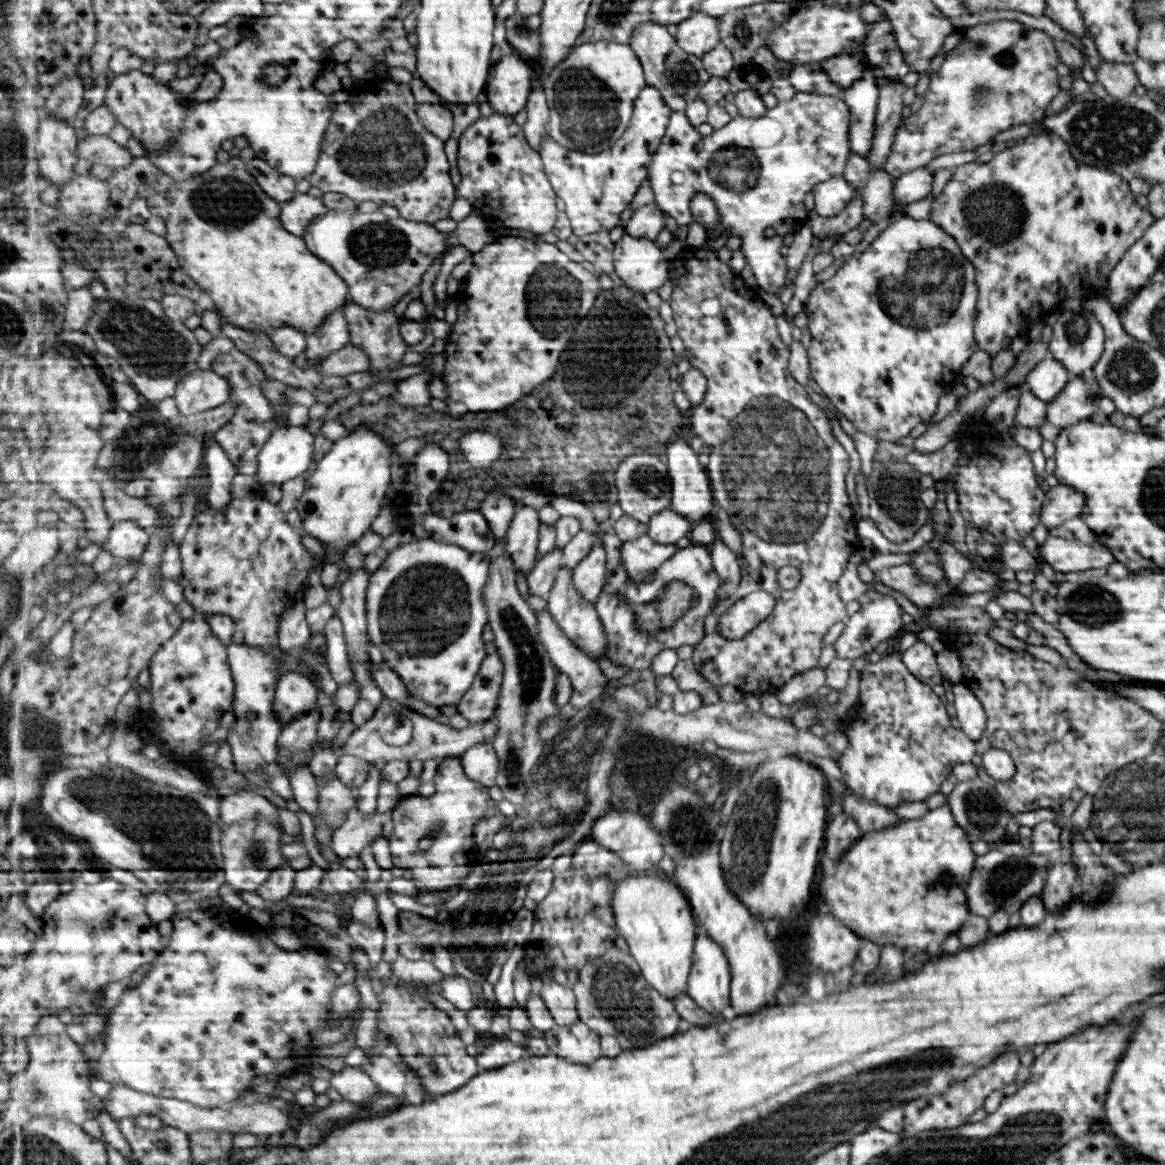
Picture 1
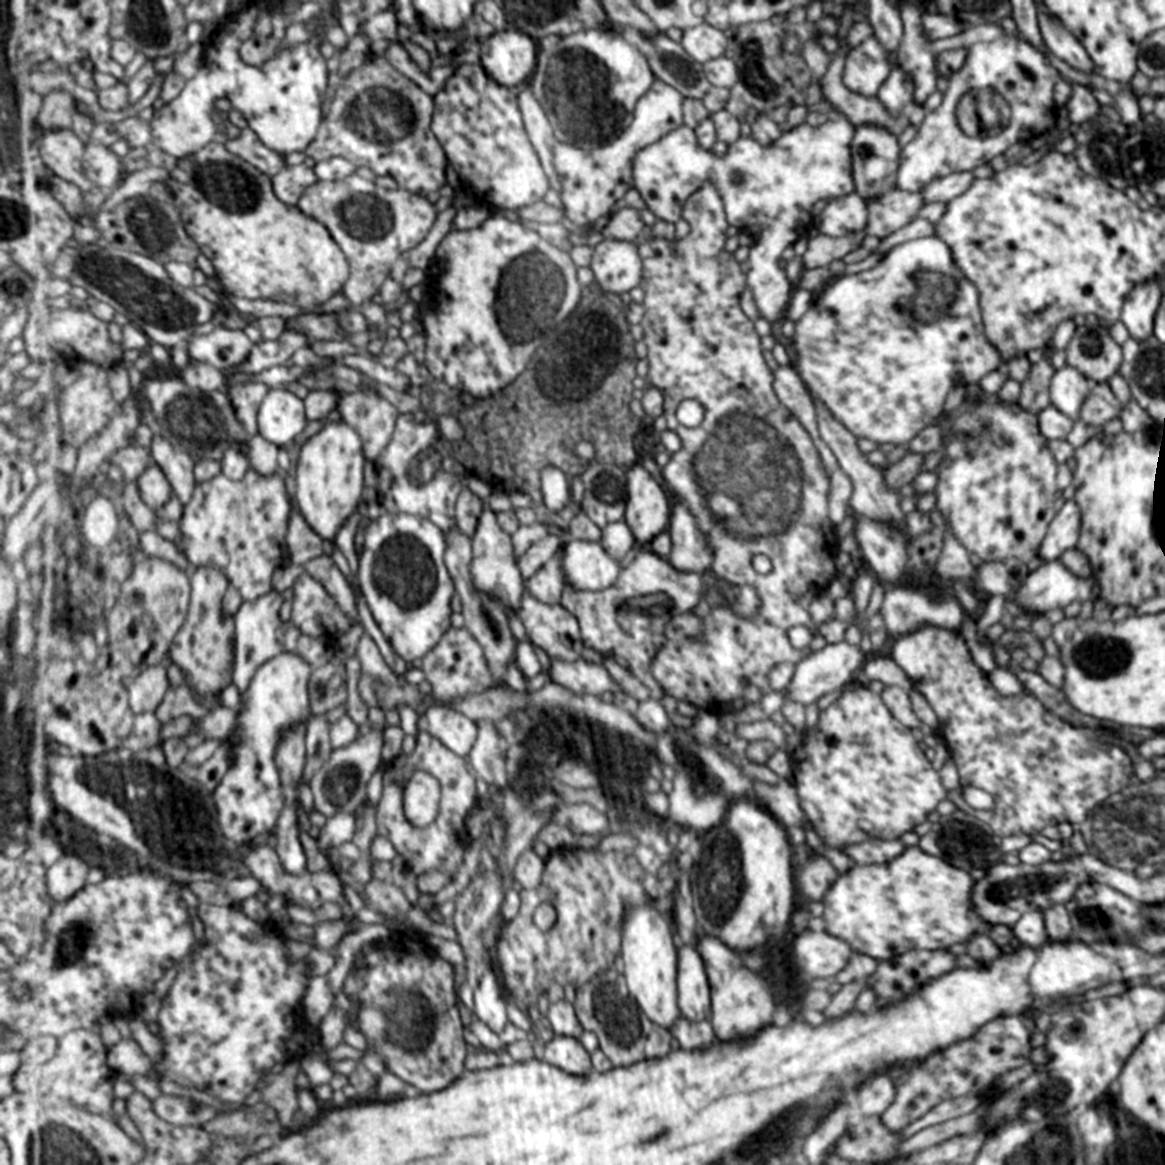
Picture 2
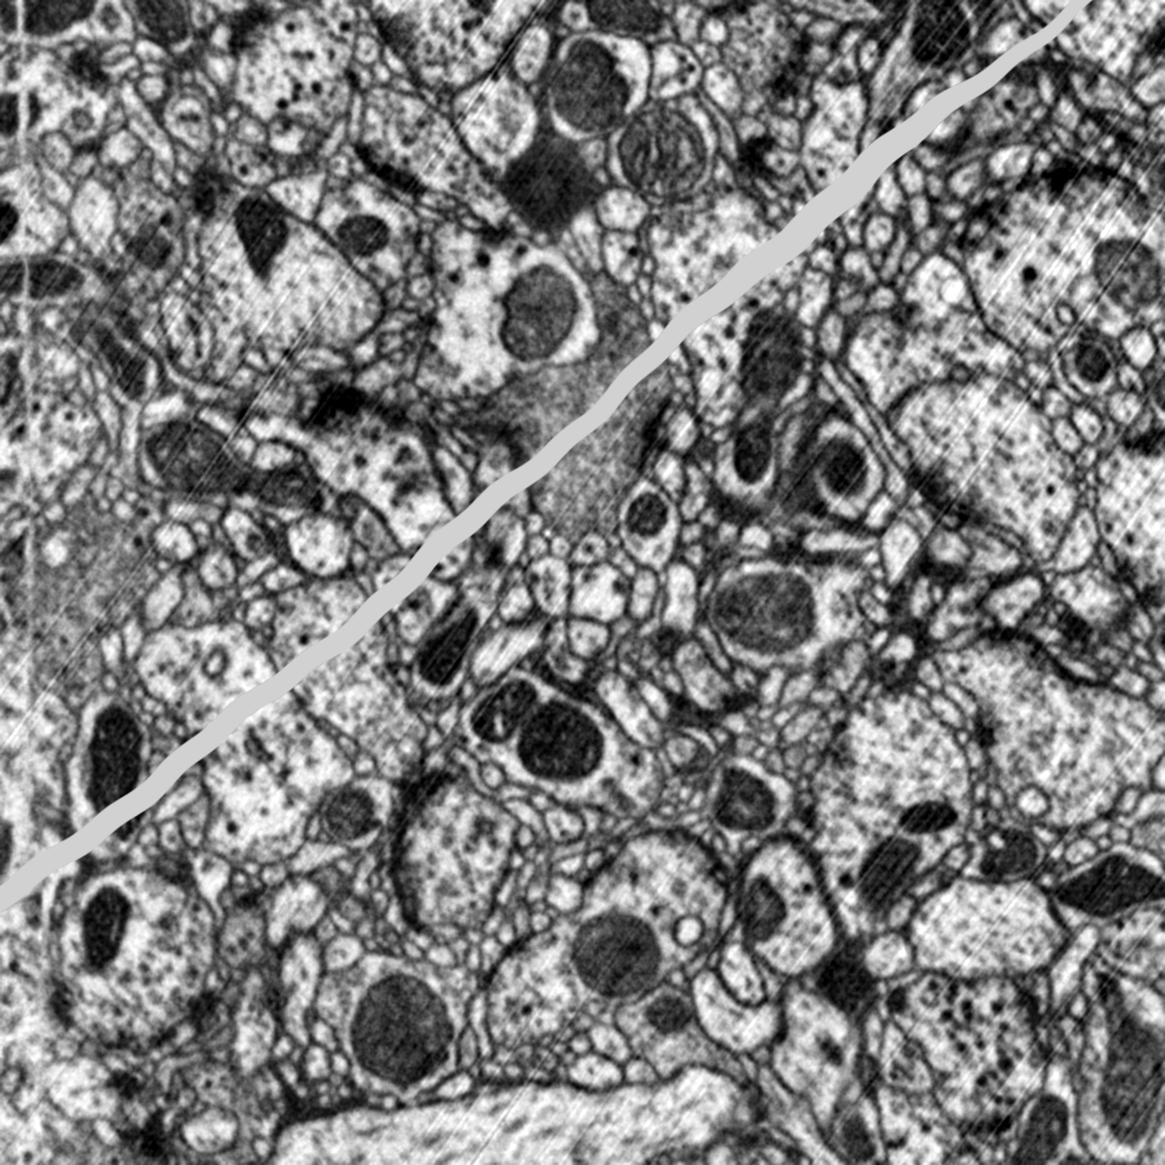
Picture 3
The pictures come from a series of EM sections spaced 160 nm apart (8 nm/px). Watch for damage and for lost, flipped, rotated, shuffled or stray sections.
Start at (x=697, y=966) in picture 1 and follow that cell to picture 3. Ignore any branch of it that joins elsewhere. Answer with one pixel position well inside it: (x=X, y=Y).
(x=735, y=967)

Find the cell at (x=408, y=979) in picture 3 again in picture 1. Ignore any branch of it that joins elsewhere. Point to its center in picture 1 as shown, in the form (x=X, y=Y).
(x=428, y=1042)

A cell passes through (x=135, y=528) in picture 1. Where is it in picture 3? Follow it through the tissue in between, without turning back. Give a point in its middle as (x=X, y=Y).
(x=175, y=541)

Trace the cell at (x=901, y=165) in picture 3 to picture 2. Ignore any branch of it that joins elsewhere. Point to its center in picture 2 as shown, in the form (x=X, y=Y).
(x=864, y=111)

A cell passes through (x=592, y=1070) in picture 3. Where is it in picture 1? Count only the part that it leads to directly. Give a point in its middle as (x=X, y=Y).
(x=580, y=1044)

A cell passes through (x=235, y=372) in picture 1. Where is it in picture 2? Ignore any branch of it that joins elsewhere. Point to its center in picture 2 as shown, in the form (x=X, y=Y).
(x=246, y=400)

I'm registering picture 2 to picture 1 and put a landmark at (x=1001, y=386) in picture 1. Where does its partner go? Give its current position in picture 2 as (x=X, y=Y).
(x=1009, y=386)

